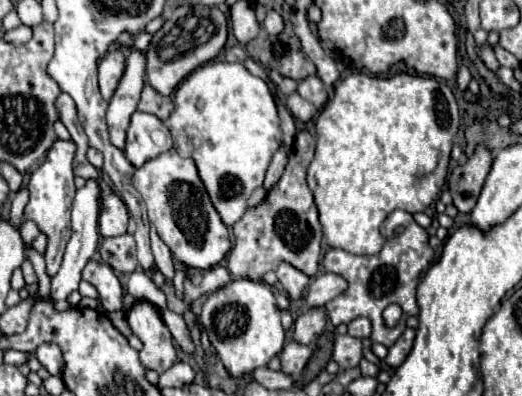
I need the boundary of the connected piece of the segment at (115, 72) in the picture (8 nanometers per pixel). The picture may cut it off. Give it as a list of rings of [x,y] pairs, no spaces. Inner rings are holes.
[[[109,50],[99,62],[99,88],[101,96],[109,100],[117,88],[117,82],[125,70],[125,54],[121,50]]]

